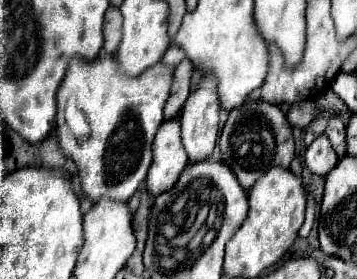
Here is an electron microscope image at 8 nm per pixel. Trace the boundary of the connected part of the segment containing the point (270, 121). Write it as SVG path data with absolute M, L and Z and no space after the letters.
M250 100L230 110L230 116L218 138L218 148L222 152L222 162L236 174L240 186L248 190L270 168L270 164L282 168L290 166L294 156L294 138L292 128L288 128L288 120L278 106L262 100Z

